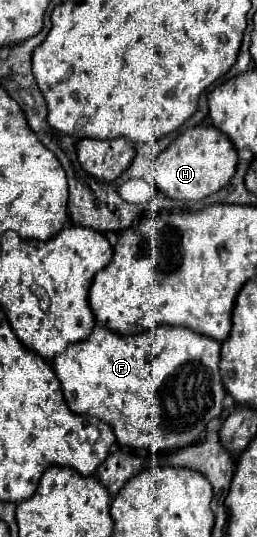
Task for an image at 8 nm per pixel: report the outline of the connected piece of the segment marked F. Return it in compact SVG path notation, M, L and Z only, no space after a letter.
M94 326L86 342L66 346L66 350L54 358L52 366L62 384L64 400L74 414L94 416L110 424L122 446L162 452L196 444L202 440L206 424L222 412L226 392L222 390L218 362L220 342L188 328L156 326L154 330L136 336L122 336L112 330L104 330L104 326Z

